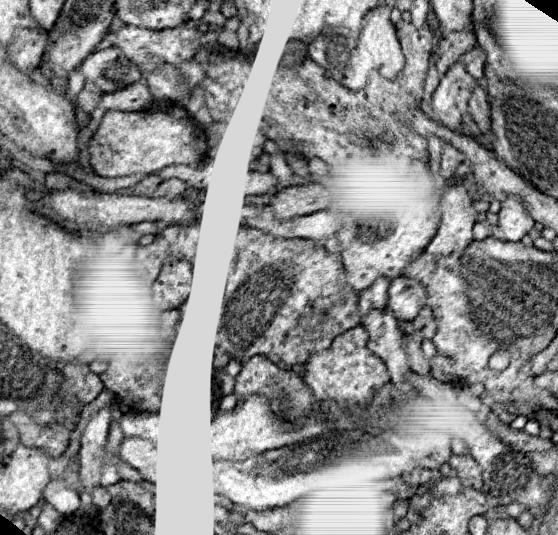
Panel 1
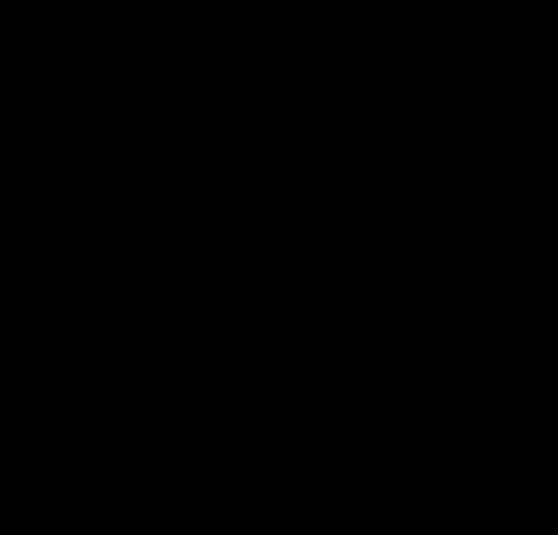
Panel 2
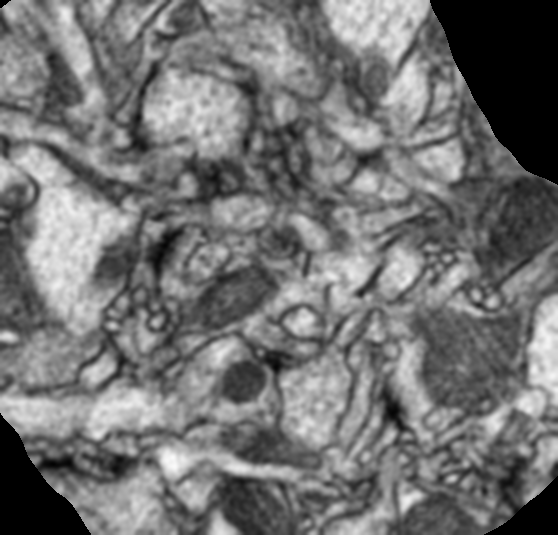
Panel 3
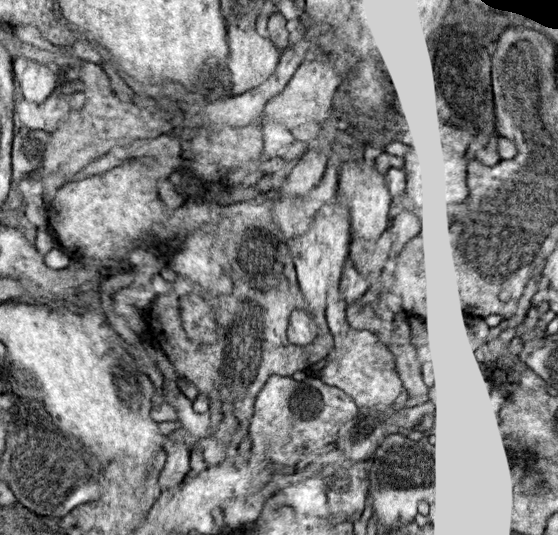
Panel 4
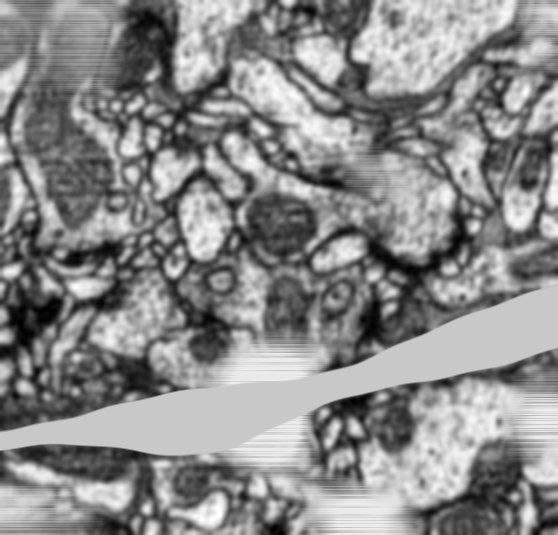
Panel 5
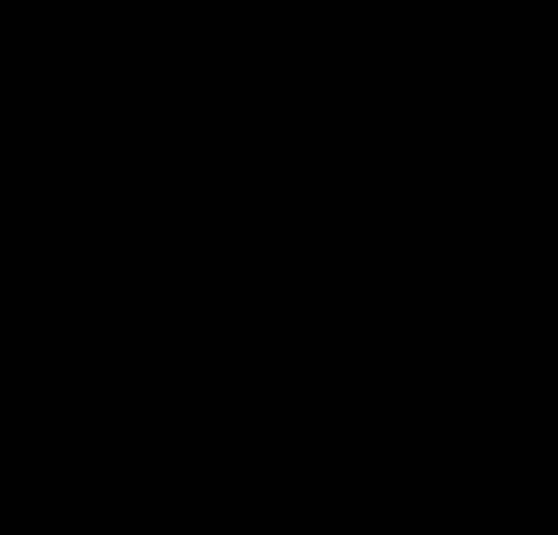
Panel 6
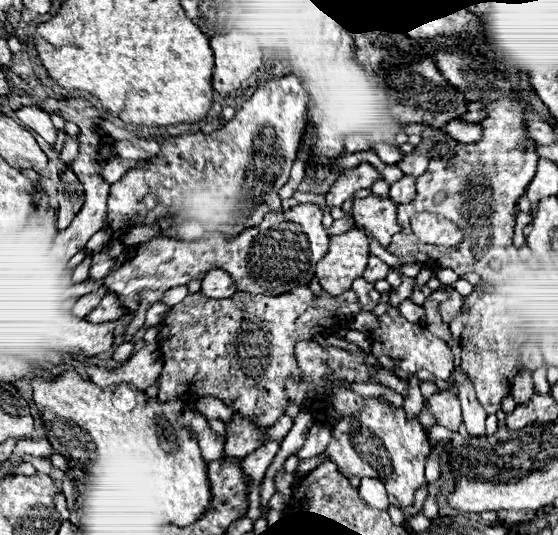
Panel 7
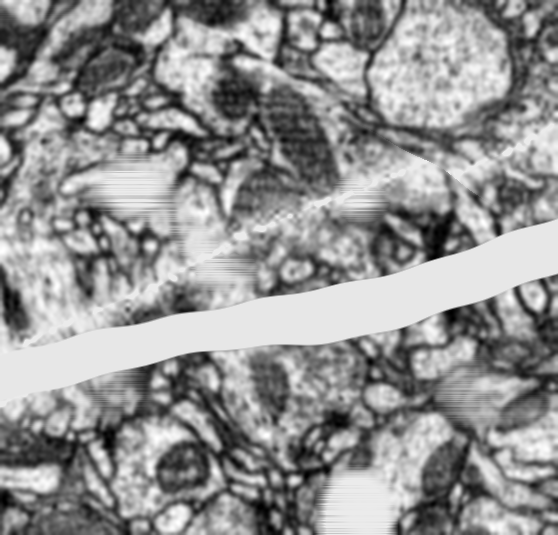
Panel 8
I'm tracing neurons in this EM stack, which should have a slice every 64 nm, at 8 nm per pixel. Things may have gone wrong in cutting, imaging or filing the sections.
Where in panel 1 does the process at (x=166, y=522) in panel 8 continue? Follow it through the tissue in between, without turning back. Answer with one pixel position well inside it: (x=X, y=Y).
(x=276, y=478)

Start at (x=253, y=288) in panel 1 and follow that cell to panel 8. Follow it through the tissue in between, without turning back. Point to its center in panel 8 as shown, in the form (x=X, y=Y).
(x=272, y=387)

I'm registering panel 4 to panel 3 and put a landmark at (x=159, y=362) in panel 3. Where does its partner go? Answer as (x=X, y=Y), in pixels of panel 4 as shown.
(x=223, y=435)

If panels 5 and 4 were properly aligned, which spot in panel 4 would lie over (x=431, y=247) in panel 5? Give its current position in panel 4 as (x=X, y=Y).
(x=84, y=246)

